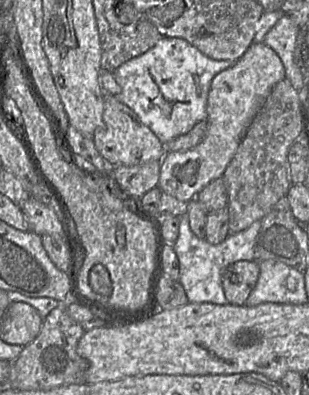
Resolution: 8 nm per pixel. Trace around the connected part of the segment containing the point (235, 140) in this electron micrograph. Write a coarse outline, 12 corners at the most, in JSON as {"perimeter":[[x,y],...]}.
{"perimeter":[[252,43],[212,80],[207,133],[166,152],[158,187],[190,202],[222,177],[273,87],[276,52]]}

